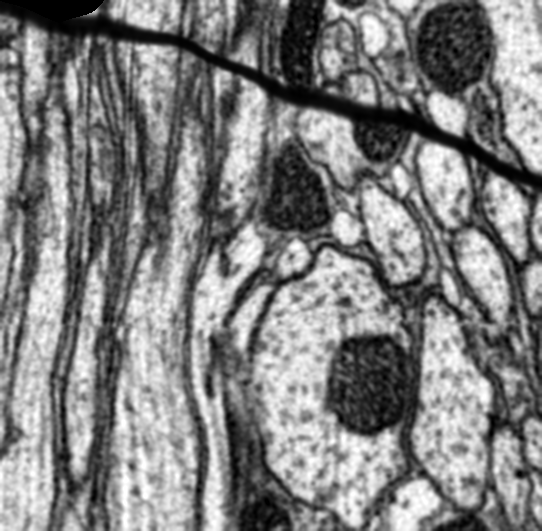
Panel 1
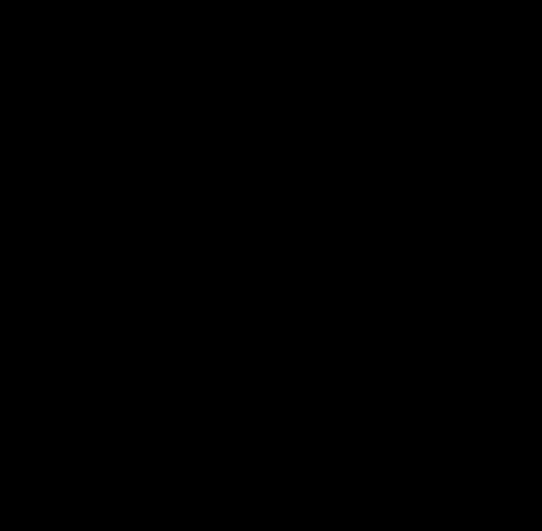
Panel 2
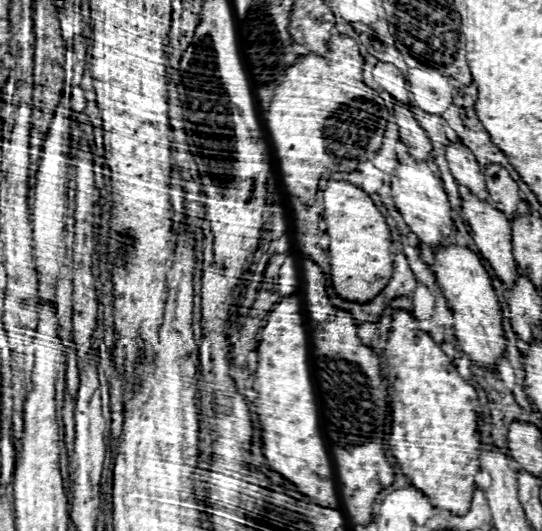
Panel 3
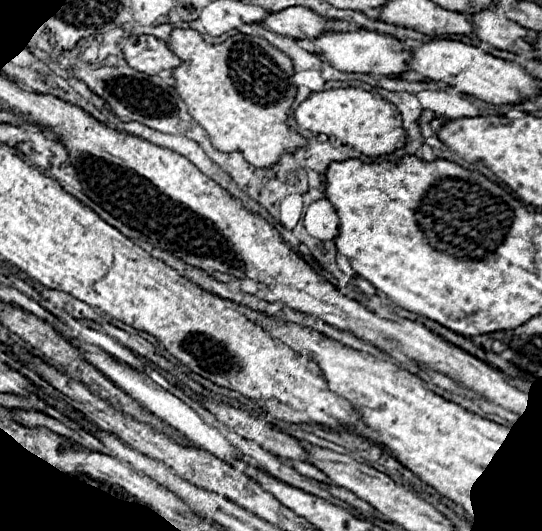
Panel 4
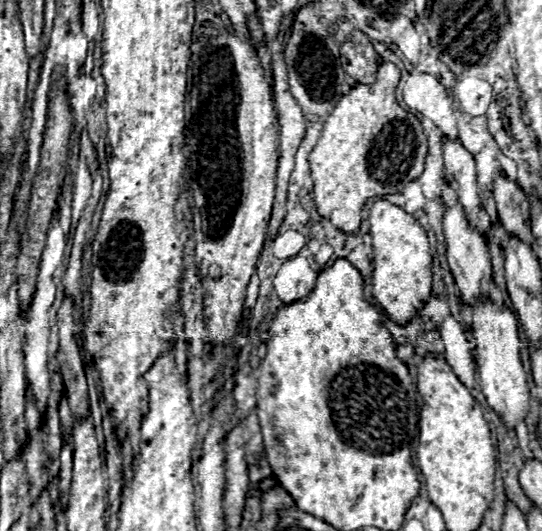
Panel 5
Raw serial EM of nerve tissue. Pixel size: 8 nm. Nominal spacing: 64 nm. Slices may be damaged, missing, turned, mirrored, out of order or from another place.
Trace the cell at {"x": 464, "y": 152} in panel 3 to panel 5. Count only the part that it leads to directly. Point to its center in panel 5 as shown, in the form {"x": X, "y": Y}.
{"x": 513, "y": 207}

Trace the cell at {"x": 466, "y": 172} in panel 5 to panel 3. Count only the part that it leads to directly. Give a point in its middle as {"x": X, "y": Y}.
{"x": 419, "y": 143}

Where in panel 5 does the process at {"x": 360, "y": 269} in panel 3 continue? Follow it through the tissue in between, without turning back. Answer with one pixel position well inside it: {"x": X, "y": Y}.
{"x": 402, "y": 257}

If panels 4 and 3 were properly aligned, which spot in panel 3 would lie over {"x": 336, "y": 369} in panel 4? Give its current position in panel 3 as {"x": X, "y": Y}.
{"x": 165, "y": 376}

